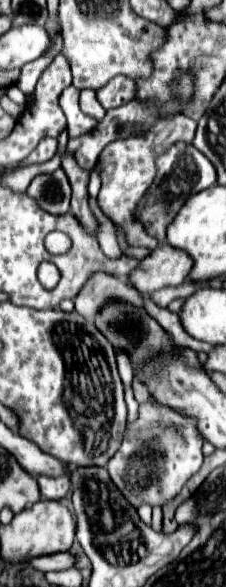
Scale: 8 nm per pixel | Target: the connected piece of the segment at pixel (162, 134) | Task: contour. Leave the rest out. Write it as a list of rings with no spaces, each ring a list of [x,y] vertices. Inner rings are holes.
[[[172,114],[172,116],[166,116],[166,118],[158,118],[156,124],[152,124],[150,130],[146,130],[144,134],[110,142],[102,150],[102,154],[100,154],[102,188],[100,188],[100,194],[98,194],[98,204],[100,204],[102,212],[112,222],[116,222],[118,226],[124,228],[130,246],[146,246],[151,250],[157,247],[158,241],[148,236],[144,232],[142,224],[134,218],[134,208],[136,208],[136,202],[142,198],[142,194],[148,190],[148,186],[154,180],[156,154],[162,154],[166,148],[170,148],[176,142],[192,142],[194,130],[196,130],[194,120],[186,118],[184,114]]]

